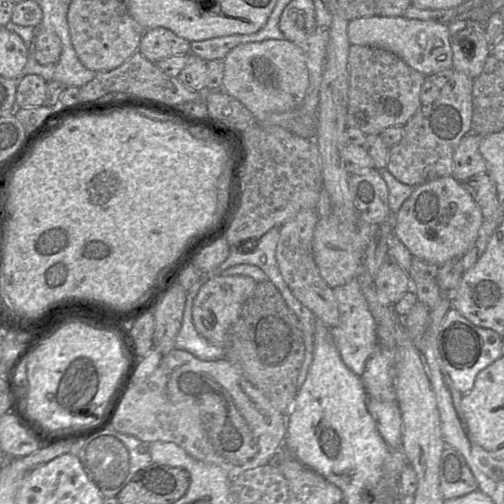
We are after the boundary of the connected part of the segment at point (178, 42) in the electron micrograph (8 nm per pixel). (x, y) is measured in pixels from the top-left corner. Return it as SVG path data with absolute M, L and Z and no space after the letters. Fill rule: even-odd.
M158 27L145 31L138 52L156 64L158 61L169 57L188 55L190 42L166 28Z

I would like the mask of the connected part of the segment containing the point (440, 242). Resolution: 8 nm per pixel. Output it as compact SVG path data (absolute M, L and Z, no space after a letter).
M454 176L440 177L414 187L395 213L394 234L412 257L438 267L453 257L462 256L475 241L483 222L481 209L471 194Z

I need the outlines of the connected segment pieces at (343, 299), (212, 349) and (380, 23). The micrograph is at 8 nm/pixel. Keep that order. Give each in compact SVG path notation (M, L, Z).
M357 280L333 288L334 297L340 312L340 323L331 328L331 335L338 348L341 359L345 365L356 375L362 376L367 360L377 346L376 323L368 303L363 296Z
M186 297L182 324L176 337L175 348L186 350L204 361L215 361L224 358L222 346L212 345L195 329L192 318L193 301L193 297Z
M363 17L348 22L347 35L351 45L387 50L425 76L452 68L449 29L444 24L404 17Z

